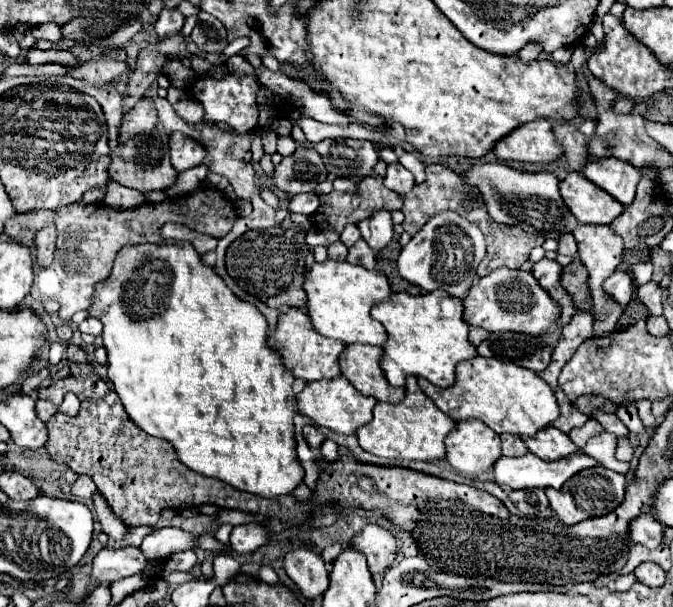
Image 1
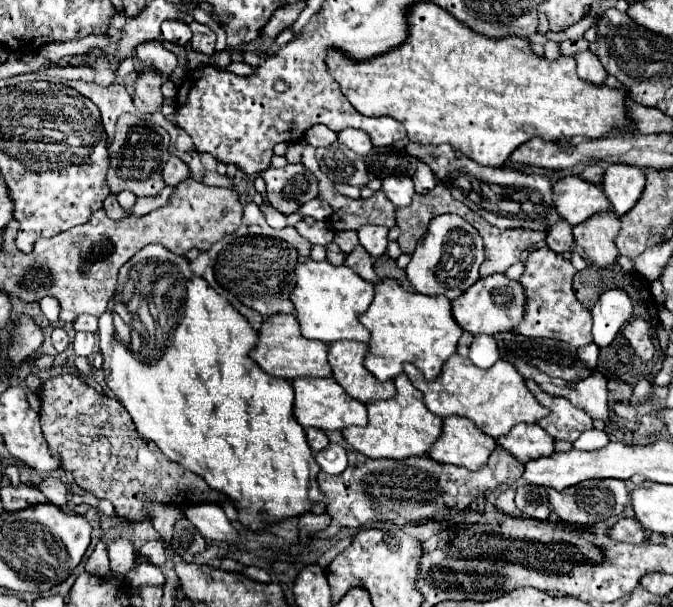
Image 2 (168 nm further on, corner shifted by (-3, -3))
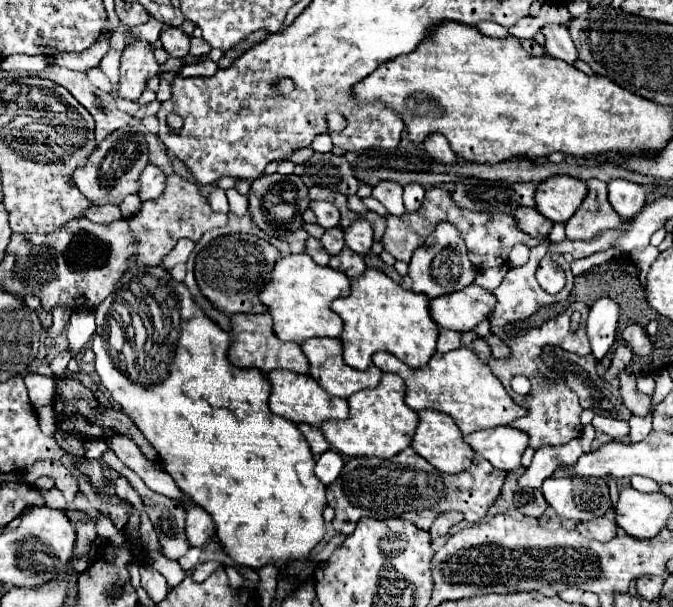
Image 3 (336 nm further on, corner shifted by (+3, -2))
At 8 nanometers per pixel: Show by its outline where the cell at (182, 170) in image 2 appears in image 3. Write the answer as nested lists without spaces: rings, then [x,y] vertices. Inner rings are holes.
[[[148,165],[144,169],[144,173],[140,175],[140,193],[138,193],[138,197],[142,201],[150,201],[150,199],[160,197],[160,193],[164,191],[164,179],[166,179],[166,175],[158,167]]]

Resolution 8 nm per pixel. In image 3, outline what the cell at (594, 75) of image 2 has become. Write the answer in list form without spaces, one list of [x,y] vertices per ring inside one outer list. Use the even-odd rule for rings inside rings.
[[[544,25],[542,33],[546,37],[546,49],[552,57],[562,59],[566,63],[574,63],[578,59],[578,51],[564,25]]]

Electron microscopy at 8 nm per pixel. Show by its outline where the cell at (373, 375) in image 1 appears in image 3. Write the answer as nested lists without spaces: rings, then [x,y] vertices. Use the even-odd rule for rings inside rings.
[[[308,339],[308,341],[302,341],[300,347],[302,347],[302,353],[306,355],[306,359],[310,363],[308,375],[312,379],[316,379],[318,385],[330,395],[346,399],[356,391],[376,387],[380,383],[380,379],[382,379],[382,371],[376,365],[372,369],[366,369],[366,371],[358,371],[358,369],[348,367],[344,363],[344,359],[342,359],[342,343],[340,343],[340,339]]]

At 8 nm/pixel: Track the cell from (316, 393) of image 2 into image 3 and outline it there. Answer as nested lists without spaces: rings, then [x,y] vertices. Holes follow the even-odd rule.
[[[276,369],[270,375],[266,375],[266,379],[270,381],[270,387],[272,387],[272,391],[270,391],[270,409],[272,409],[274,415],[288,417],[294,423],[310,423],[310,425],[316,425],[316,427],[326,419],[346,419],[348,417],[346,399],[328,395],[308,375],[296,375],[292,371]]]

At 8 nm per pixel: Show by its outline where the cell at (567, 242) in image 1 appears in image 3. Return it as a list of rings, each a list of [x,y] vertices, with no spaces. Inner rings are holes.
[[[518,209],[516,225],[520,225],[520,229],[524,229],[524,233],[528,233],[532,237],[548,235],[552,229],[552,221],[544,219],[536,209]]]

